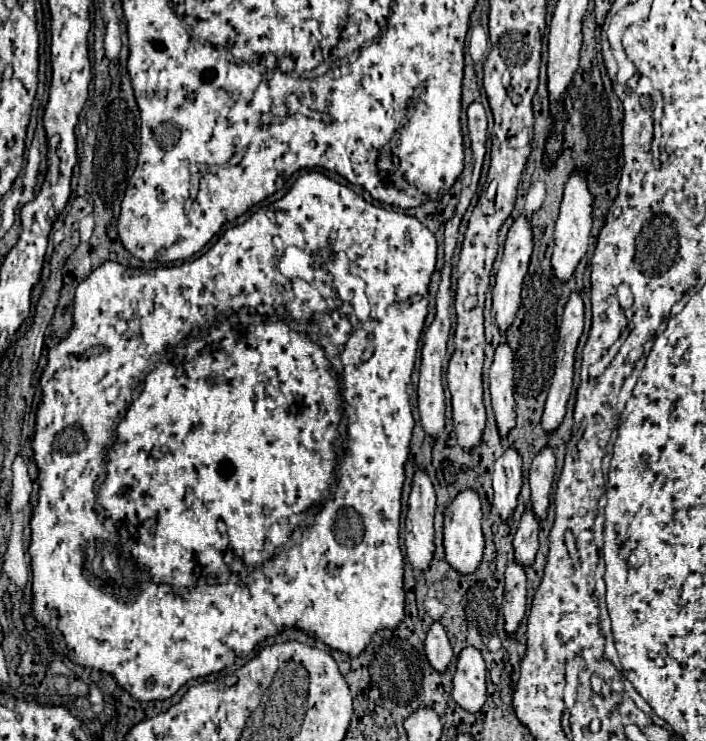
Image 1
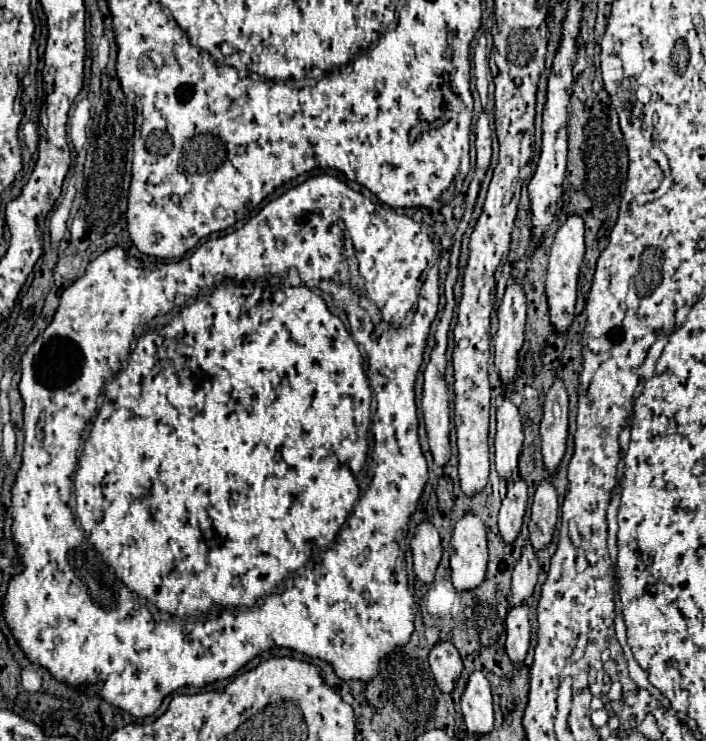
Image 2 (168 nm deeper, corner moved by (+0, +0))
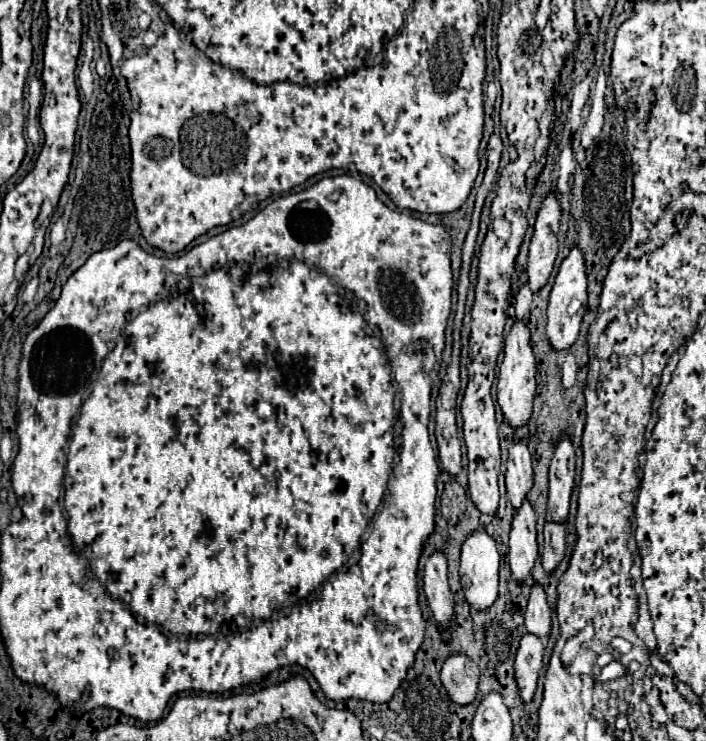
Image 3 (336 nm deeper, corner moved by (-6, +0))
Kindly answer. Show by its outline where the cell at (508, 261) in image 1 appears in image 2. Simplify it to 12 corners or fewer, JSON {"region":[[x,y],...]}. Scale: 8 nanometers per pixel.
{"region":[[512,283],[498,309],[494,365],[502,385],[518,373],[526,297]]}

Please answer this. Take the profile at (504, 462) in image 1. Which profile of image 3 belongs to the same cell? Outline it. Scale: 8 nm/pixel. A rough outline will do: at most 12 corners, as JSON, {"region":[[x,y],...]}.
{"region":[[528,499],[514,513],[508,563],[516,581],[538,555],[536,515]]}

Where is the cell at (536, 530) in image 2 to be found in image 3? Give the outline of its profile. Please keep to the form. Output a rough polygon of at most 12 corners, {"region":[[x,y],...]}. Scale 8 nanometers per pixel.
{"region":[[544,523],[542,565],[550,573],[562,561],[564,523]]}

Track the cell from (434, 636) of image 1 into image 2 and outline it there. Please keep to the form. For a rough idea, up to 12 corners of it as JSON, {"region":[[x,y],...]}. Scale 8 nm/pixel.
{"region":[[450,641],[430,651],[438,687],[452,693],[464,663]]}

